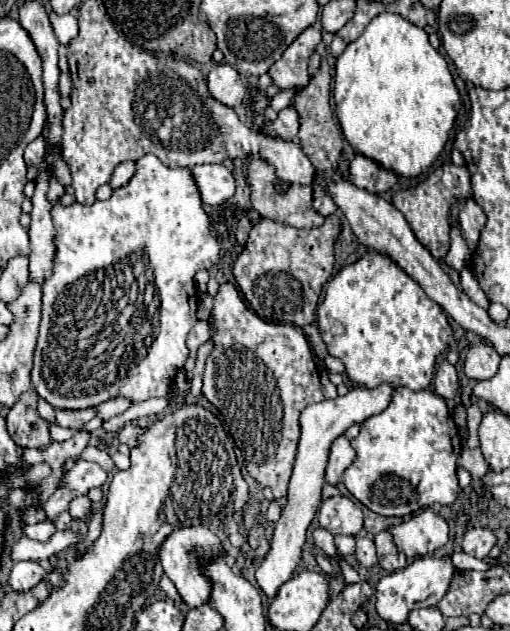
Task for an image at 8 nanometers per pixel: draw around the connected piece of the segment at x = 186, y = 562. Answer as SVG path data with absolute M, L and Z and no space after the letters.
M203 526L177 528L173 534L169 534L163 540L163 544L157 550L157 556L161 560L163 572L171 578L171 582L175 584L179 596L183 598L183 602L189 608L197 608L197 606L209 602L209 580L205 580L205 576L201 576L199 562L205 560L205 558L211 558L211 556L219 556L219 554L221 554L219 538L211 530L207 530Z

